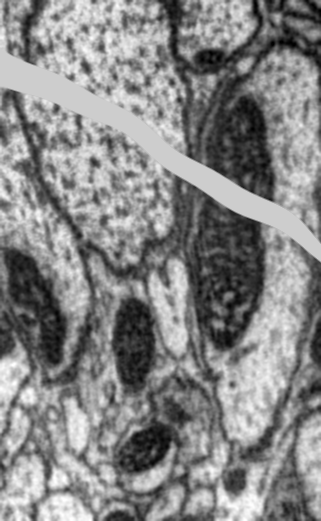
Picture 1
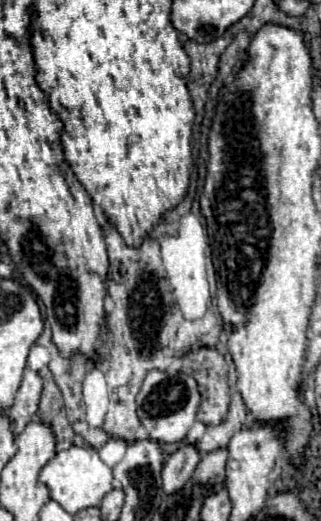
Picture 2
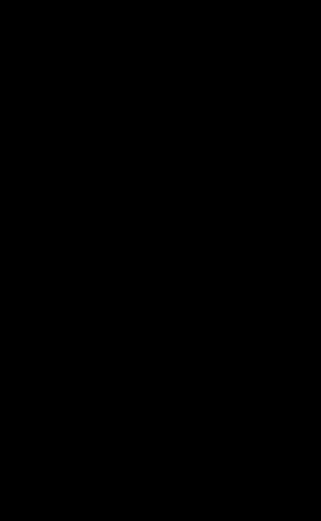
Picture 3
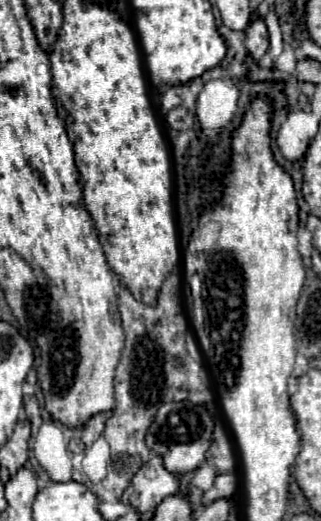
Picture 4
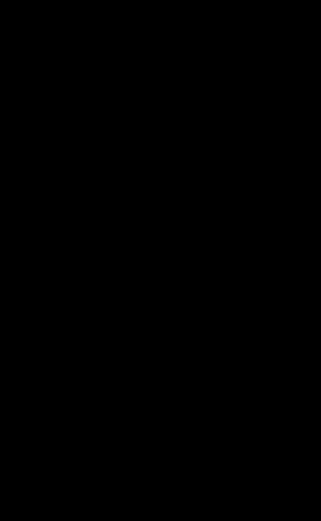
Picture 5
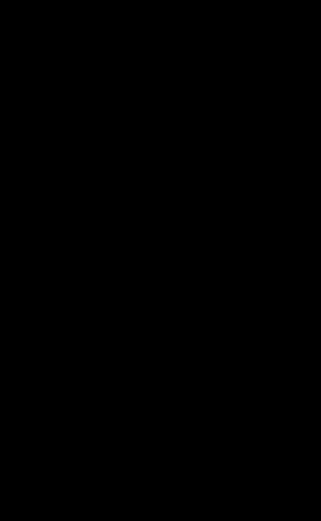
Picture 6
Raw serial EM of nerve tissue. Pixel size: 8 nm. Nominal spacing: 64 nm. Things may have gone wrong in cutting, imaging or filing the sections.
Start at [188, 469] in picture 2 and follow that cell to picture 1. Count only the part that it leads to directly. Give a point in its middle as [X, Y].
[167, 507]

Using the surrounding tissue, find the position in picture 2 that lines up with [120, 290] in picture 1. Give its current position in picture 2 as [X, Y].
[131, 249]

